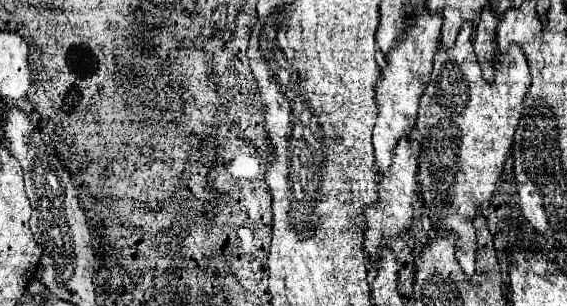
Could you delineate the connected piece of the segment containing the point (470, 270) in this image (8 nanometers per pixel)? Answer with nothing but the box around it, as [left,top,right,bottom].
[416,23,530,277]

